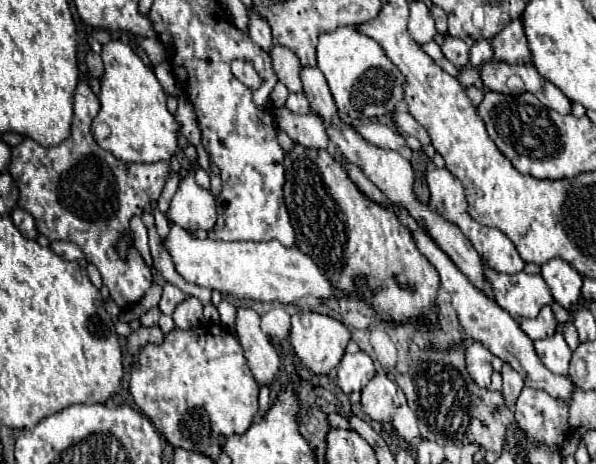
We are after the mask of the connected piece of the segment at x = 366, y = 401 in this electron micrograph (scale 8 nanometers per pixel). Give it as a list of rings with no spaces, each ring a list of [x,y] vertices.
[[[384,373],[376,375],[362,389],[362,411],[378,423],[386,423],[394,415],[394,399],[396,399],[396,383],[390,381]]]

